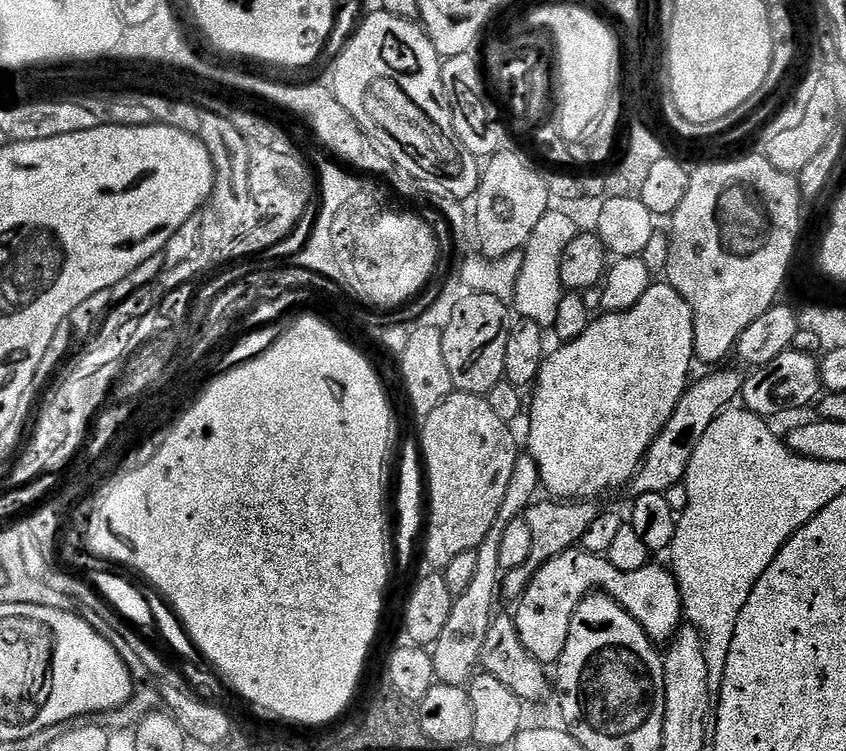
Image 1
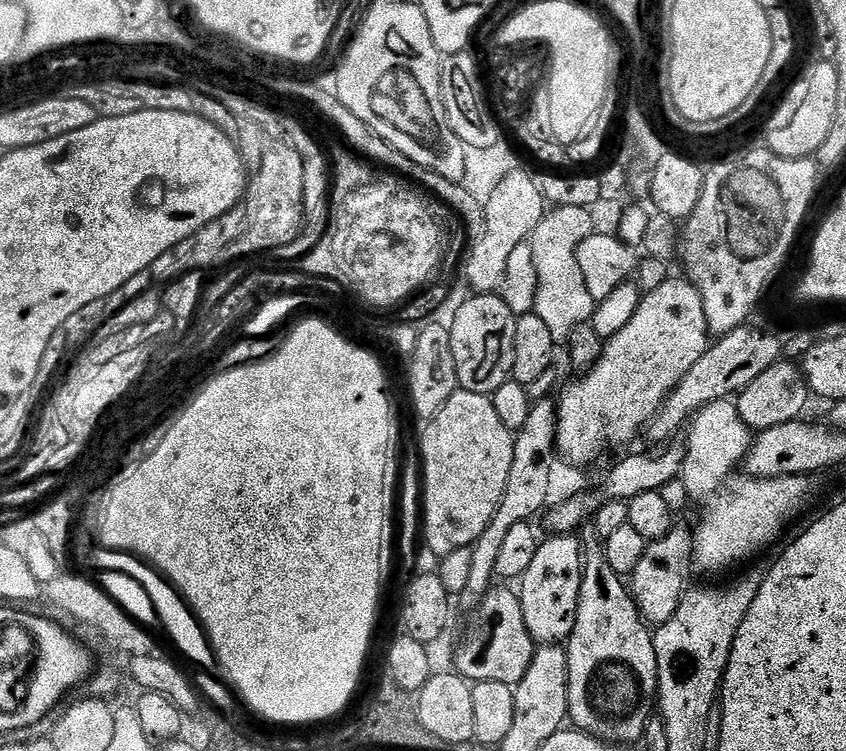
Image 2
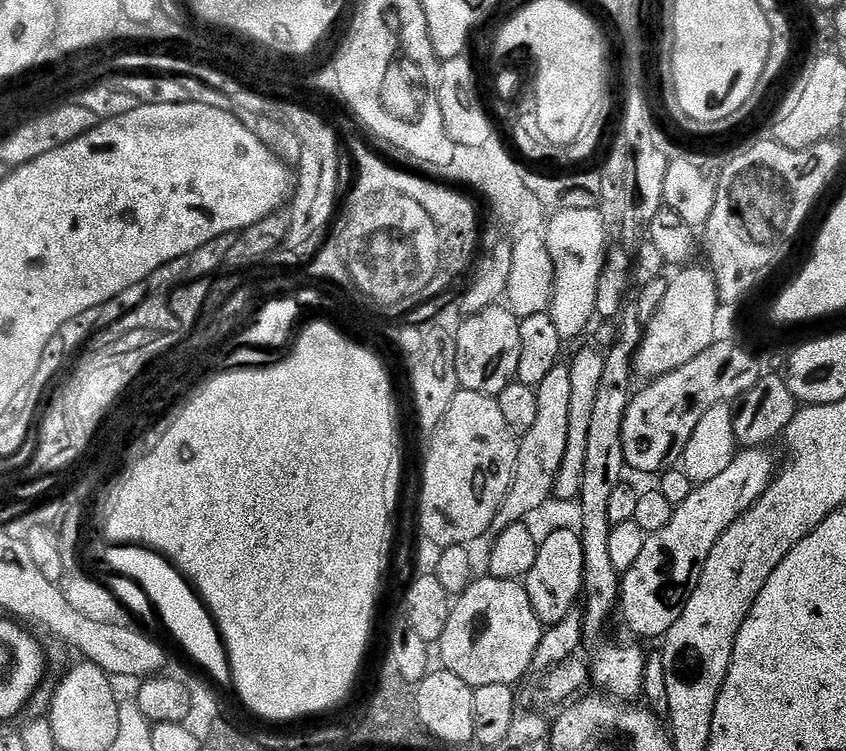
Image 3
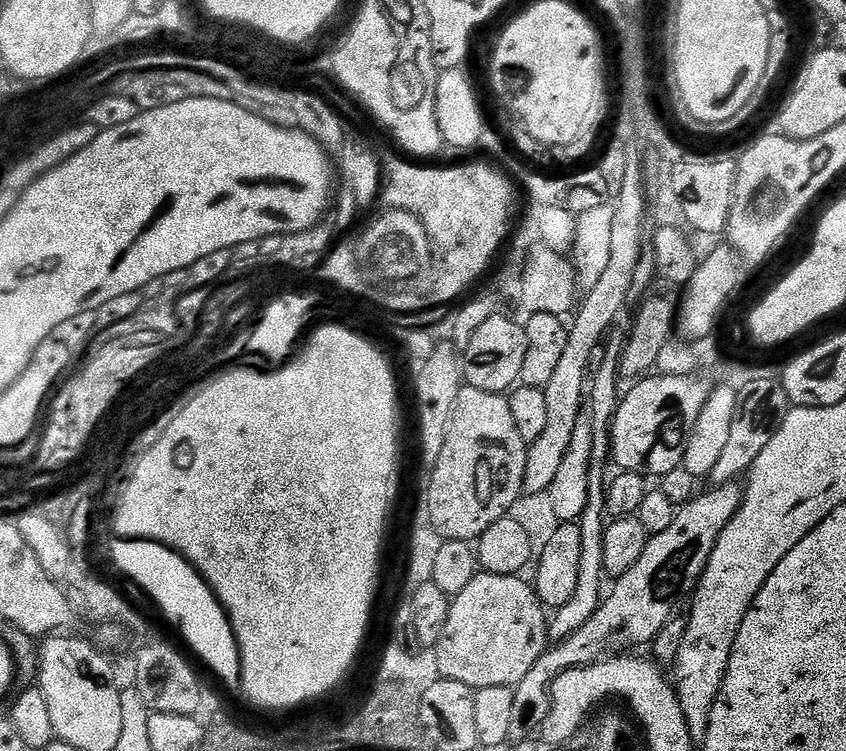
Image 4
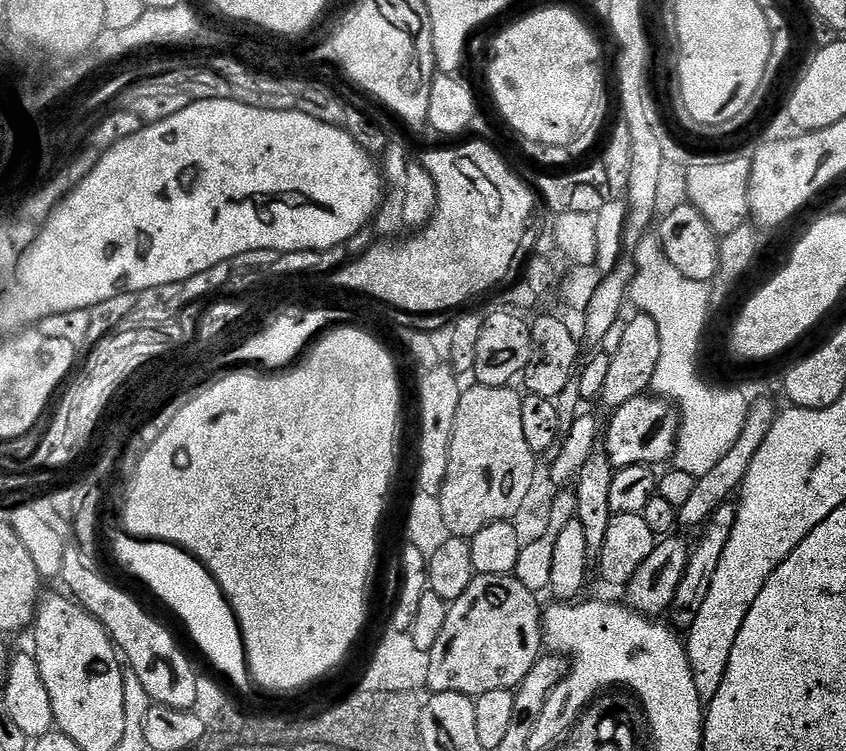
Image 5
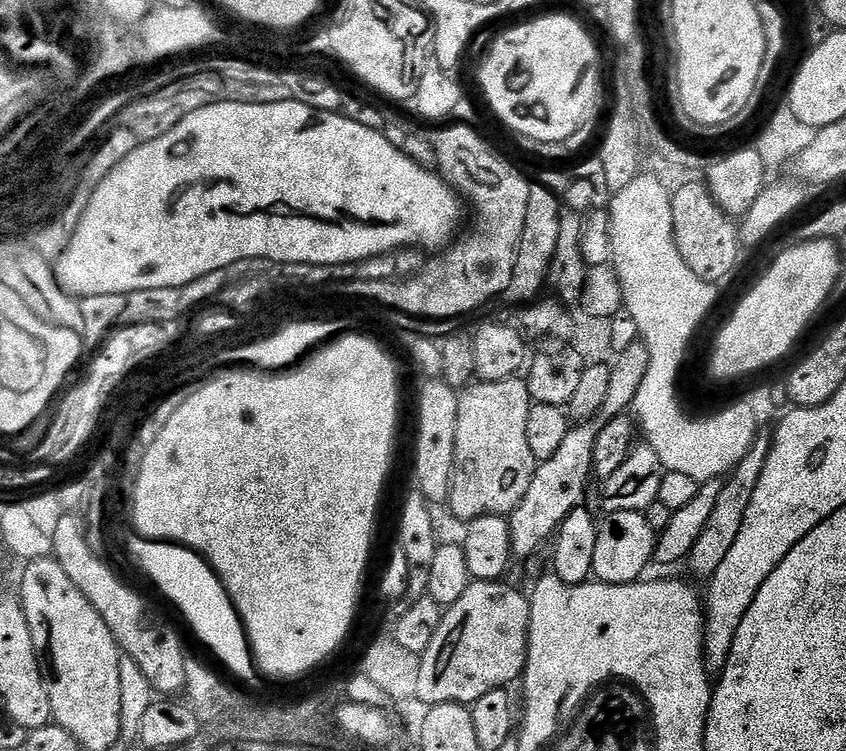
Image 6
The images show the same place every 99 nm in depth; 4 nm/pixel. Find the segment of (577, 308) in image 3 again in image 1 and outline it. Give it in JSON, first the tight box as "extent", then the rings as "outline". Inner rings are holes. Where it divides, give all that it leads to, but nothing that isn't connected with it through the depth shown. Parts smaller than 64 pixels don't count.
{"extent":[514,211,577,330],"outline":[[[548,211],[542,222],[534,226],[534,234],[530,234],[528,243],[522,249],[522,274],[518,274],[518,286],[514,297],[514,312],[517,317],[536,322],[543,330],[553,327],[558,316],[559,302],[566,293],[564,283],[560,280],[560,259],[564,256],[566,246],[577,234],[577,228],[569,218],[552,211]]]}

